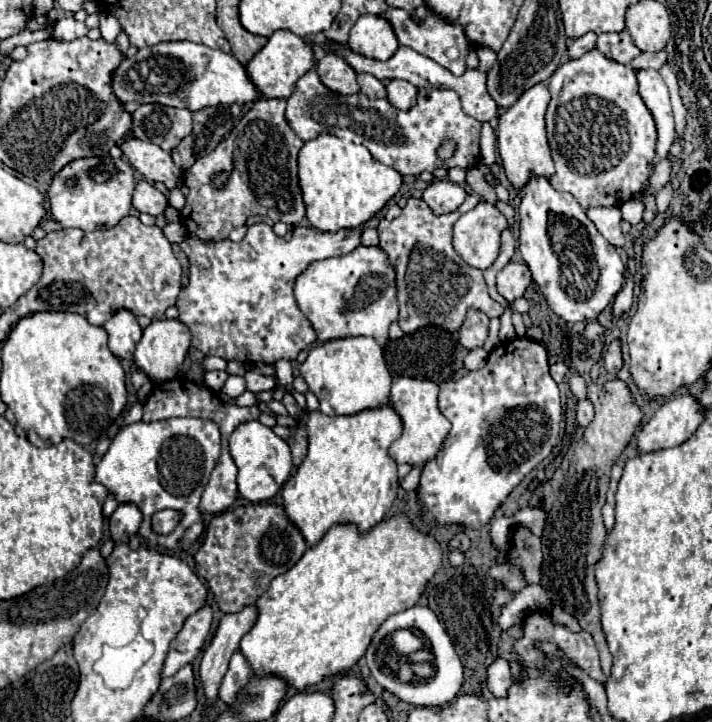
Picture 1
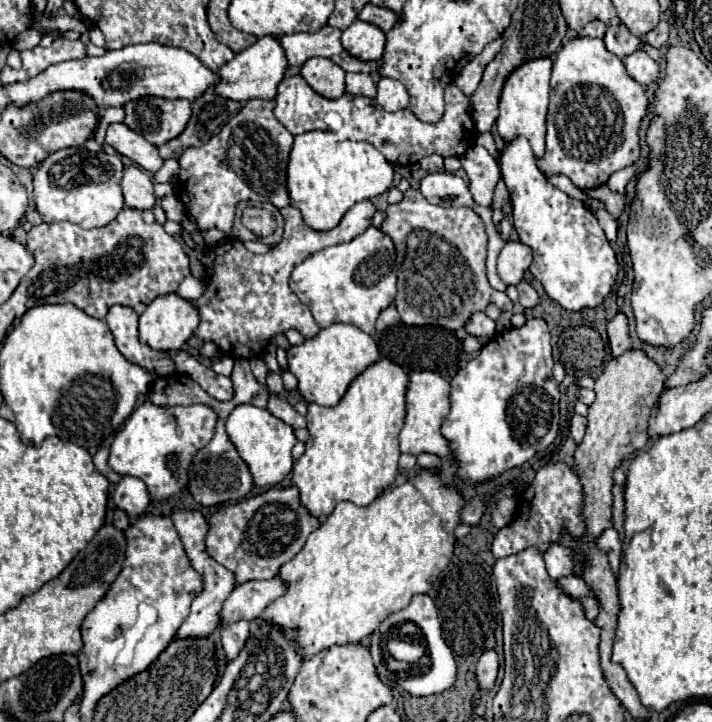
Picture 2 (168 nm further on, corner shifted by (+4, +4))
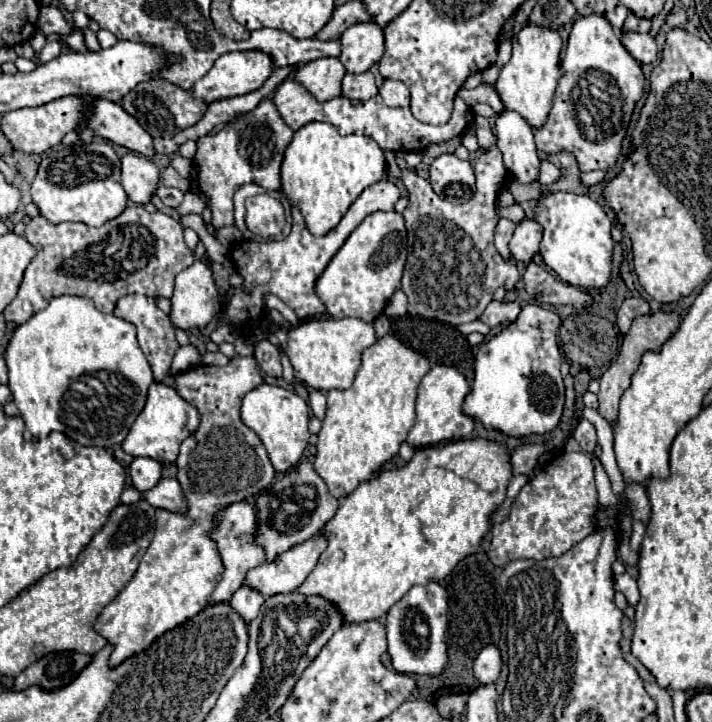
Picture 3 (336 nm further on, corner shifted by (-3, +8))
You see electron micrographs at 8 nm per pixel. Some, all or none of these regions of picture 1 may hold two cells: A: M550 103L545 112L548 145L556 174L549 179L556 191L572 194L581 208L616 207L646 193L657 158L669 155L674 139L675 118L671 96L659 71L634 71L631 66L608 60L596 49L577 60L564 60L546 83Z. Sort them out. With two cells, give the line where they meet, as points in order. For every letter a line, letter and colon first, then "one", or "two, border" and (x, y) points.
A: two, border (636, 72), (638, 93), (649, 111), (656, 129), (655, 152), (657, 157)

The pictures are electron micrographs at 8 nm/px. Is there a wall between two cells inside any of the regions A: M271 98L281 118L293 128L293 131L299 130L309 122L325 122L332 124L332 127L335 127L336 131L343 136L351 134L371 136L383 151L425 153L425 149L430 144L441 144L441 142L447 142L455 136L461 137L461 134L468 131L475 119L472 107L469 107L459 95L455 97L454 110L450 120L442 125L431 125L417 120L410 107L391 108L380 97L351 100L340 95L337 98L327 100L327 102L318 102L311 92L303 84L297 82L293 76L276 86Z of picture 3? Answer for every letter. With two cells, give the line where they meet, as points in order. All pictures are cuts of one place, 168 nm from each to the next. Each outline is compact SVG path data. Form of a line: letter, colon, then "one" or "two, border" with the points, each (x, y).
A: one

